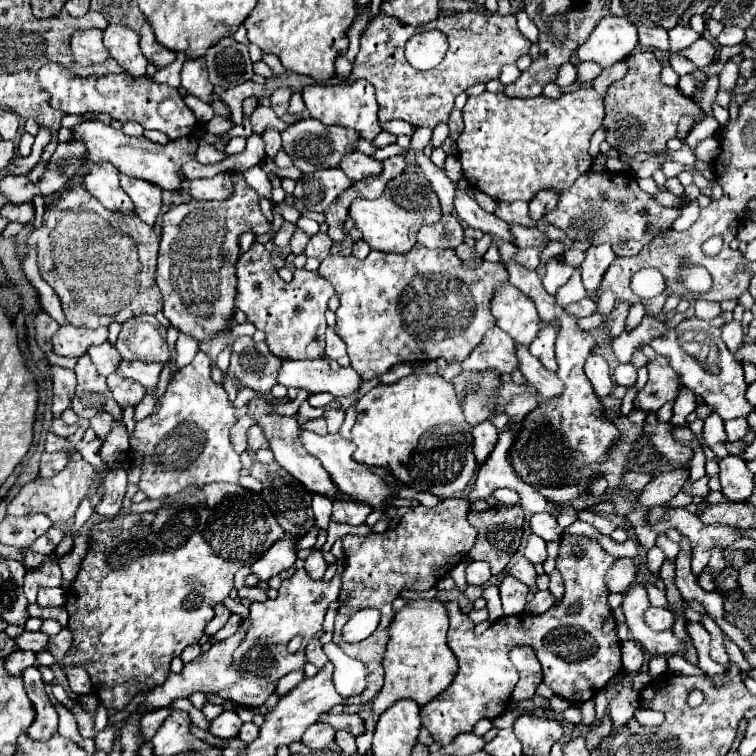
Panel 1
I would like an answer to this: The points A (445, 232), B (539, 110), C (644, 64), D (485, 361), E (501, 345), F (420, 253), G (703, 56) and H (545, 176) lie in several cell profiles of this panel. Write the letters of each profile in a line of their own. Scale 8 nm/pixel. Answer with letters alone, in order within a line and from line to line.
A
B H
C
D E
F
G

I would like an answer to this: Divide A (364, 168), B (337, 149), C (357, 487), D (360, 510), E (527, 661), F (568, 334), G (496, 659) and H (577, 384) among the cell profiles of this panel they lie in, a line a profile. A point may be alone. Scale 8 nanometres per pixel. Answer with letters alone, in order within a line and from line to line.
A
B
C
D
E
F H
G

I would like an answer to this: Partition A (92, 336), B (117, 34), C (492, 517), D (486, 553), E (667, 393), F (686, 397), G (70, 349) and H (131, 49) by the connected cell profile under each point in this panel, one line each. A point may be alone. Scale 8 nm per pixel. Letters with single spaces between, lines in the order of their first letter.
A G
B H
C D
E
F

